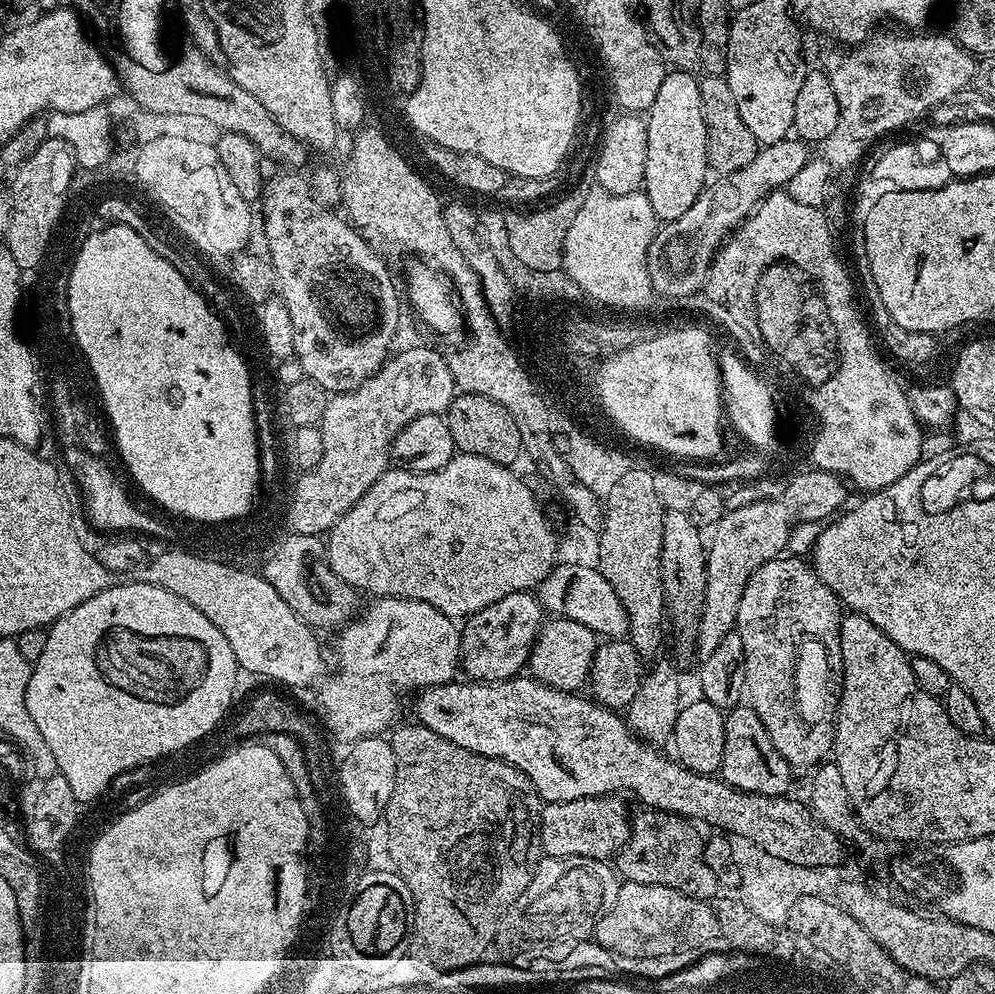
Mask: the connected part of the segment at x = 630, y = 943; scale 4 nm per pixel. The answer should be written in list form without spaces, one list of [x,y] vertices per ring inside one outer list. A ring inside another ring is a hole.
[[[624,880],[614,898],[614,906],[610,906],[610,910],[596,924],[594,940],[595,943],[612,952],[617,961],[623,962],[622,968],[624,966],[626,971],[633,972],[636,976],[659,978],[672,975],[699,963],[708,955],[709,949],[718,944],[716,937],[720,935],[717,931],[719,924],[718,919],[713,919],[709,912],[711,905],[709,901],[690,898],[670,886]]]

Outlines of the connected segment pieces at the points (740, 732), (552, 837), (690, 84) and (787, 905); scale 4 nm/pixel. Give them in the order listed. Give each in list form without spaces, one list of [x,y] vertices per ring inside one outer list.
[[[737,706],[727,709],[724,717],[726,730],[726,746],[722,754],[722,766],[719,779],[728,783],[731,788],[750,794],[763,796],[783,796],[789,791],[794,773],[792,767],[774,750],[774,742],[770,742],[770,734],[762,726],[762,718],[754,714],[751,706]]]
[[[615,795],[591,796],[567,800],[557,804],[548,802],[541,807],[538,817],[538,844],[545,848],[548,856],[581,856],[591,860],[607,861],[619,853],[620,847],[628,840],[630,812],[624,809],[623,799]]]
[[[669,71],[662,86],[658,86],[654,106],[646,113],[646,174],[642,191],[650,198],[650,206],[660,222],[682,218],[694,206],[710,176],[699,85],[699,79],[691,71]]]
[[[716,834],[712,839],[709,837],[705,841],[704,857],[714,870],[721,896],[740,898],[756,912],[771,915],[782,922],[786,921],[797,900],[803,896],[820,896],[826,884],[821,871],[775,858],[740,837],[732,839],[724,834]]]

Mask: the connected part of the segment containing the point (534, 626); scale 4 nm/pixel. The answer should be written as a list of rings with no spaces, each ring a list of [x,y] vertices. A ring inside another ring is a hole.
[[[531,591],[506,594],[506,598],[498,598],[498,602],[467,617],[460,637],[462,672],[468,675],[465,677],[472,682],[511,680],[527,665],[545,620],[546,613]]]

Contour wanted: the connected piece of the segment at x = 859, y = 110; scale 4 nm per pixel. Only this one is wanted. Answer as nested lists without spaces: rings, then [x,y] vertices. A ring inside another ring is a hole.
[[[929,30],[896,31],[900,32],[888,32],[885,36],[873,34],[855,47],[836,46],[833,52],[824,56],[822,71],[830,78],[830,86],[834,86],[843,127],[848,127],[849,134],[860,140],[884,136],[895,128],[914,123],[919,116],[927,117],[936,105],[950,98],[950,94],[958,94],[969,87],[976,74],[977,61],[973,53],[963,48],[951,35],[939,36]]]

